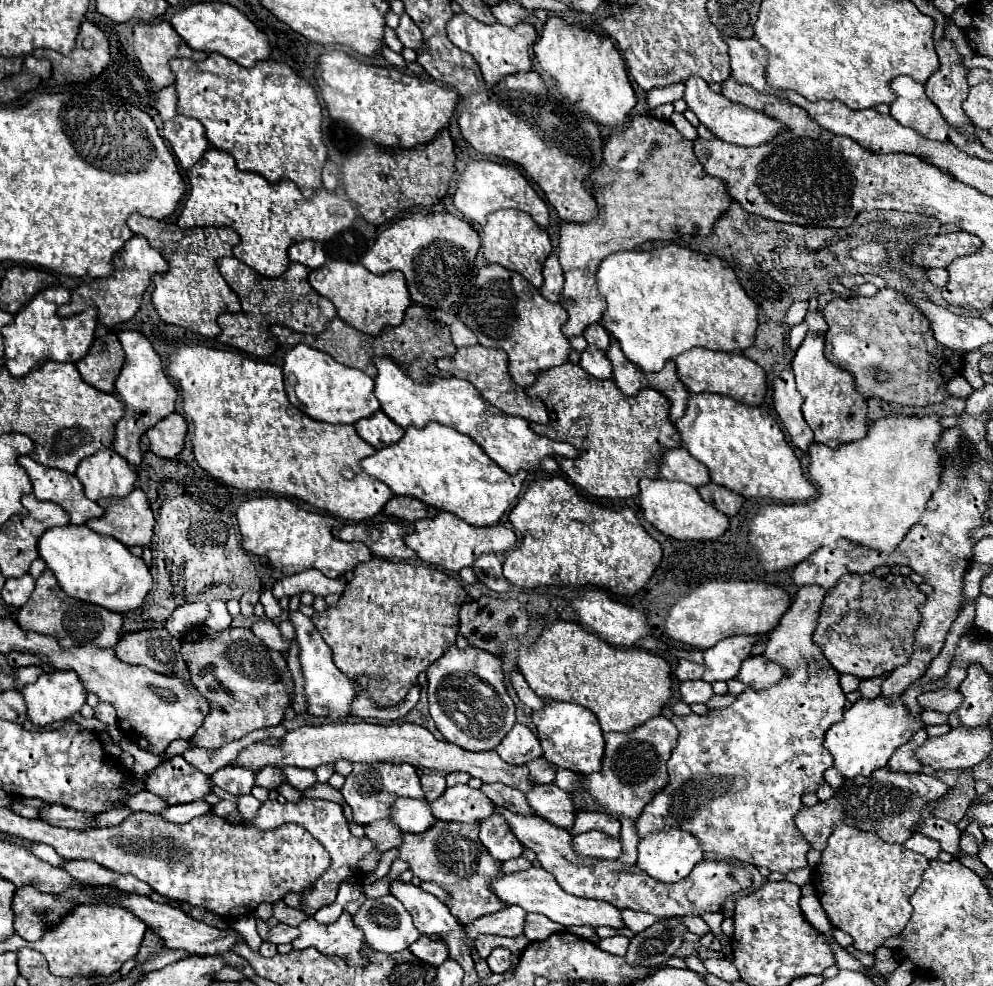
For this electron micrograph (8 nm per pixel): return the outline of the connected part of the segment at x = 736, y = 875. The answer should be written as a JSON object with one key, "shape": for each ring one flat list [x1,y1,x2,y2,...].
{"shape":[[494,804,494,812,502,814,508,822,510,830,518,838,520,844,534,850,538,854,538,862,550,872,556,882,568,892,582,898,594,898,604,900,616,908,632,908,650,912,654,916,700,916,704,912,720,912,726,896,740,892,750,886,750,874,744,868,734,866,732,862,714,862,714,860,702,860,694,870,682,878,682,882,676,884,662,884,648,874,642,874,636,866,626,868,618,864,616,860,598,860,598,862,582,862,582,858,574,858,574,850,570,850,570,834,566,834,564,828,558,828,544,818,538,816,522,816,506,810,504,806]]}

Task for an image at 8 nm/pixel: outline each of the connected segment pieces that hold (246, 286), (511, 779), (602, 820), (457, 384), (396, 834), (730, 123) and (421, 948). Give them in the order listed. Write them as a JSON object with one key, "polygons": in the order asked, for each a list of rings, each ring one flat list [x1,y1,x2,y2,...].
{"polygons":[[[220,258,218,268,222,278,228,282,228,286,238,294,242,302,242,310,238,314,222,314,218,318,220,326,220,336,216,338,220,344,238,348,250,356,258,358,268,358,278,341,270,331,270,324,282,324,292,330,300,330,306,334,320,334,330,318,336,316,336,308,330,300,318,296,310,284,308,284,308,268,294,262,288,266,284,276,280,278,264,278,256,274,250,266,240,262,238,258]],[[324,724,324,726,302,726,296,730,290,730,284,738,280,738,278,744,266,744,266,742,254,742,248,748,244,748,232,766,244,766,252,772,262,770,264,766,296,766,296,768,318,768,322,764,334,764,338,760,348,762,362,762,362,764,376,764,376,762,388,762,388,764,410,764,414,768,428,768,428,770,440,770,440,772,468,772,474,778,480,778,482,782,502,782,506,786,518,788,522,792,528,792,534,784,528,780,526,766,512,766,502,762,502,758,490,750,490,752,468,752,460,746,454,746,444,740,436,740,424,726,418,724,392,724,392,726,374,726,374,724]],[[586,810,576,812,574,826,568,828,568,832,572,836,578,836,578,834,584,834,590,830,602,830,610,838,620,838,620,822,616,818,602,814,602,812,586,812]],[[380,356,374,358,376,368,376,398,386,412,390,420,394,420,398,426,406,428,410,424,426,426,428,422,438,422,444,426,450,426,466,436,470,436,486,454,490,460,494,460,504,472,516,474,518,470,536,472,540,468,540,462,544,456,564,456,564,458,576,458,576,450,570,444,554,442,546,436,538,436,534,430,530,430,530,424,524,418,508,416,490,402,486,402,480,392,466,380,460,378,430,378,428,384,416,382,408,376,408,372,398,366,394,358]],[[376,820,368,826,364,826,366,836,378,846,378,850,390,850,394,846,398,846,400,842,400,830,396,824,392,824,390,820]],[[688,78,686,80,684,102,688,104,688,108,698,116,698,120,714,136,718,136,720,140,726,140,730,144,736,144,736,146,758,146,758,144,764,144,770,138,774,138,778,132,784,130,784,126,780,122,774,122,766,114,756,112,756,110,746,108,746,106,740,106,740,104,732,104,726,96,712,92,710,86,704,80,700,80,700,78]],[[422,936,418,942,414,942,410,946,410,952,418,960,422,960,422,962,434,966,434,968,438,968,448,958,446,956,446,944,442,940,432,940,428,936]]]}

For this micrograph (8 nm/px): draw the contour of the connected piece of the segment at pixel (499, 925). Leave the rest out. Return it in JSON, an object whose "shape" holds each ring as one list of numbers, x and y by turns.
{"shape":[[506,906,494,914,488,914,486,918,478,918,478,922,466,926,466,934,470,934,470,946,474,950,474,938,478,932,482,934,496,934,496,936,510,936,516,938,524,934,526,924,526,910,522,906]]}

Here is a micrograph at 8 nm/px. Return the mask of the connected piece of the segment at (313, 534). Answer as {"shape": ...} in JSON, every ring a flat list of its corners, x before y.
{"shape":[[260,496,260,498,246,500,244,504,240,504,240,508,236,512,236,518,238,518,240,534,242,534,242,546,248,552,252,552,252,554,266,556,270,560,270,564,274,568,280,568,284,574,296,574,296,572,302,572,306,568,316,568,316,570,320,570,328,578,338,578,344,572,354,570,358,564,368,562,372,558,370,550,362,542,342,542,342,540,338,540,338,538,332,536,332,526,340,524,334,516,322,514,322,512,304,510,296,502,292,502,288,498]]}

